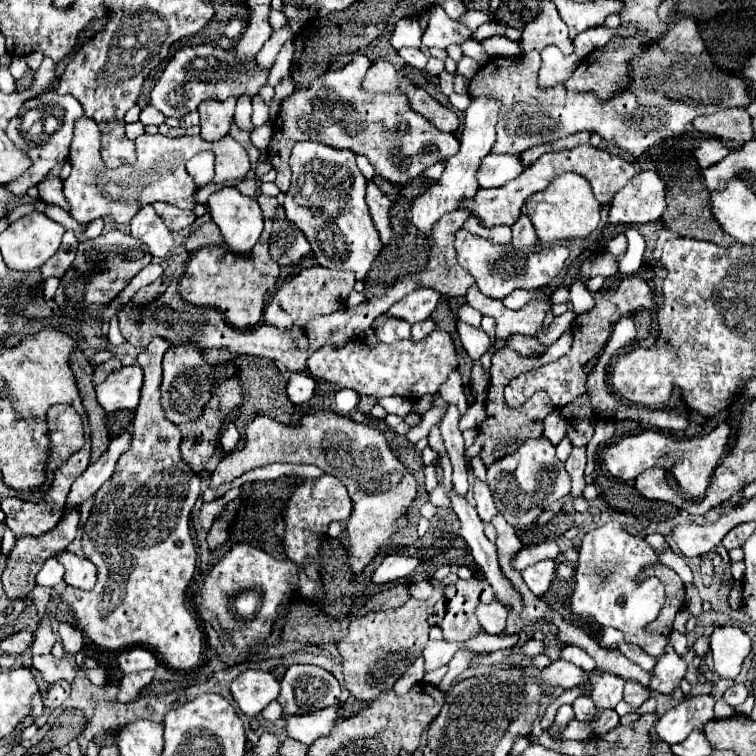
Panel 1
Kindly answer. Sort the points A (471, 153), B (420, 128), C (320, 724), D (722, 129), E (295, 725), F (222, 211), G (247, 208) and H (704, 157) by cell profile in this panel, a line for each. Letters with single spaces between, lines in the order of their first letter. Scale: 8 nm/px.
A
B
C E
D
F G
H

